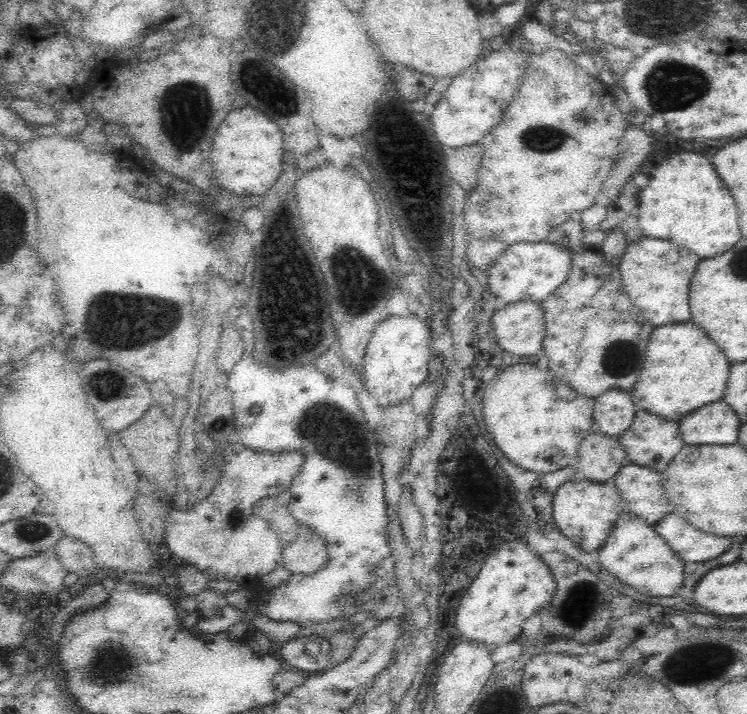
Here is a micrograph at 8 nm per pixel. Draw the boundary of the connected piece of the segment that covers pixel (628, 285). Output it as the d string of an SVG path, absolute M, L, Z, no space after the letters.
M642 238L640 244L628 246L620 264L620 274L624 282L624 290L628 292L634 306L638 306L644 318L654 326L678 324L690 320L688 306L688 288L690 280L698 266L696 254L686 248L676 248L666 240Z

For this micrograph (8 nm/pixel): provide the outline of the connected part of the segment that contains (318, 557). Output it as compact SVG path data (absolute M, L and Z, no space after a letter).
M299 524L299 533L295 539L286 546L284 556L284 568L292 574L314 574L324 568L328 560L326 545L320 540L312 529L305 524Z

